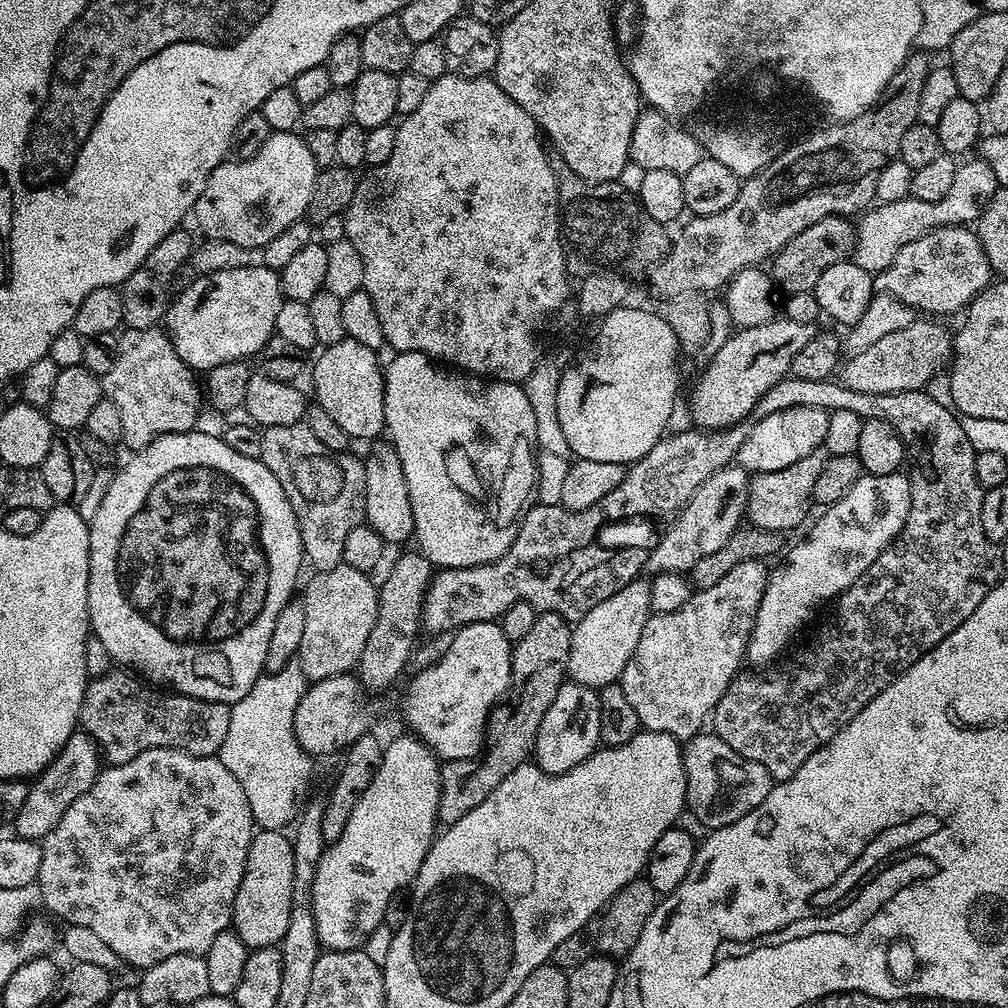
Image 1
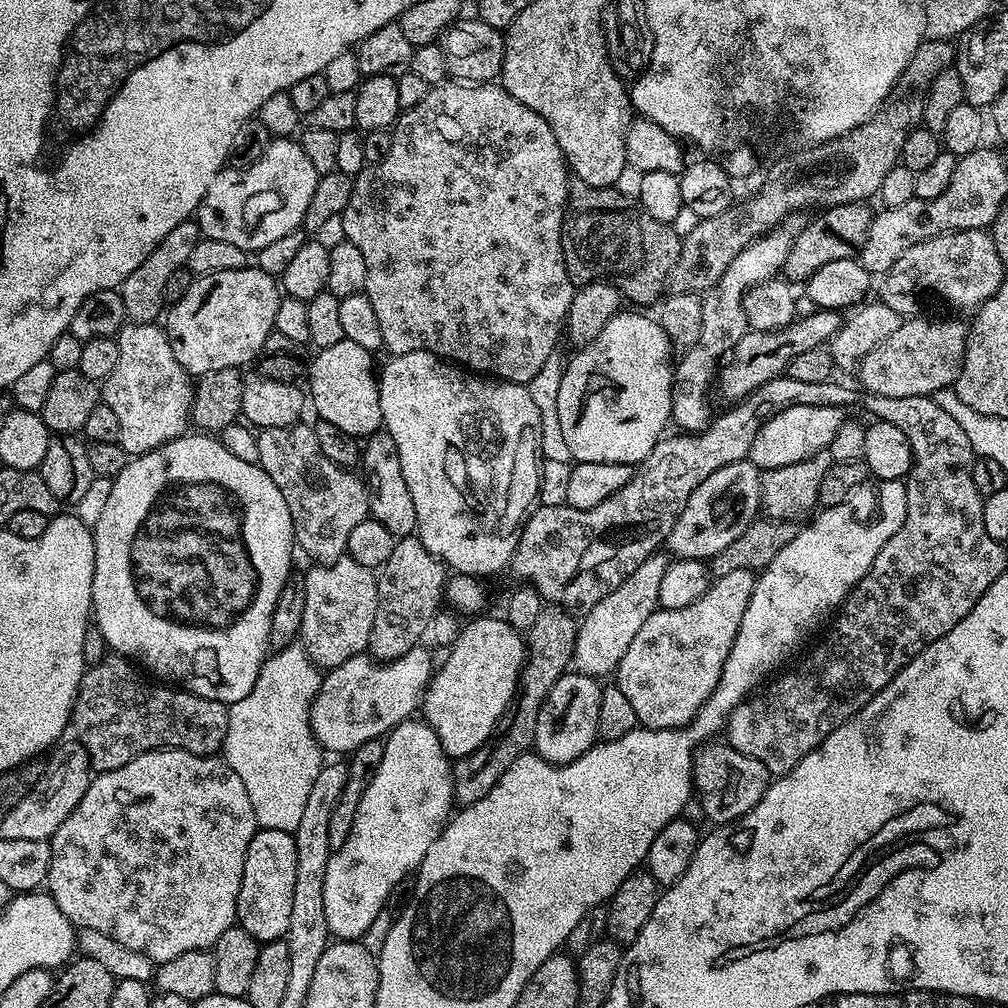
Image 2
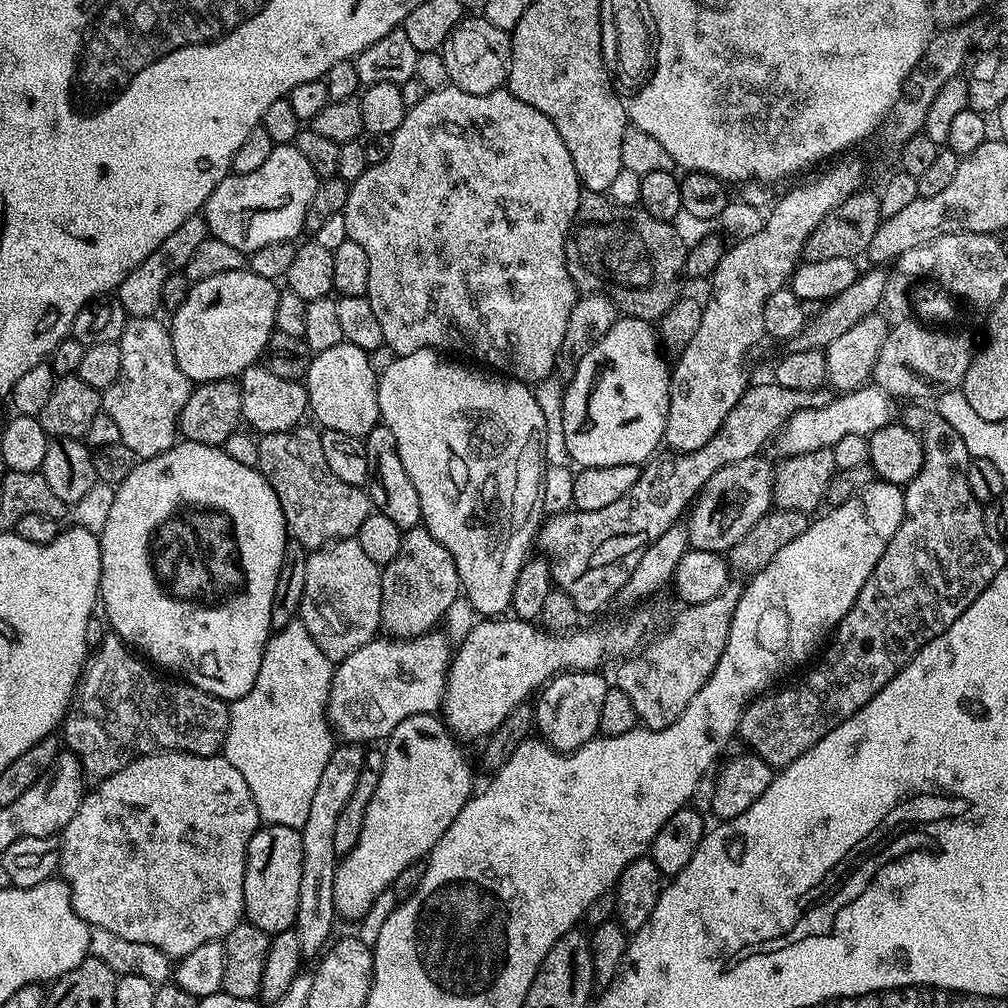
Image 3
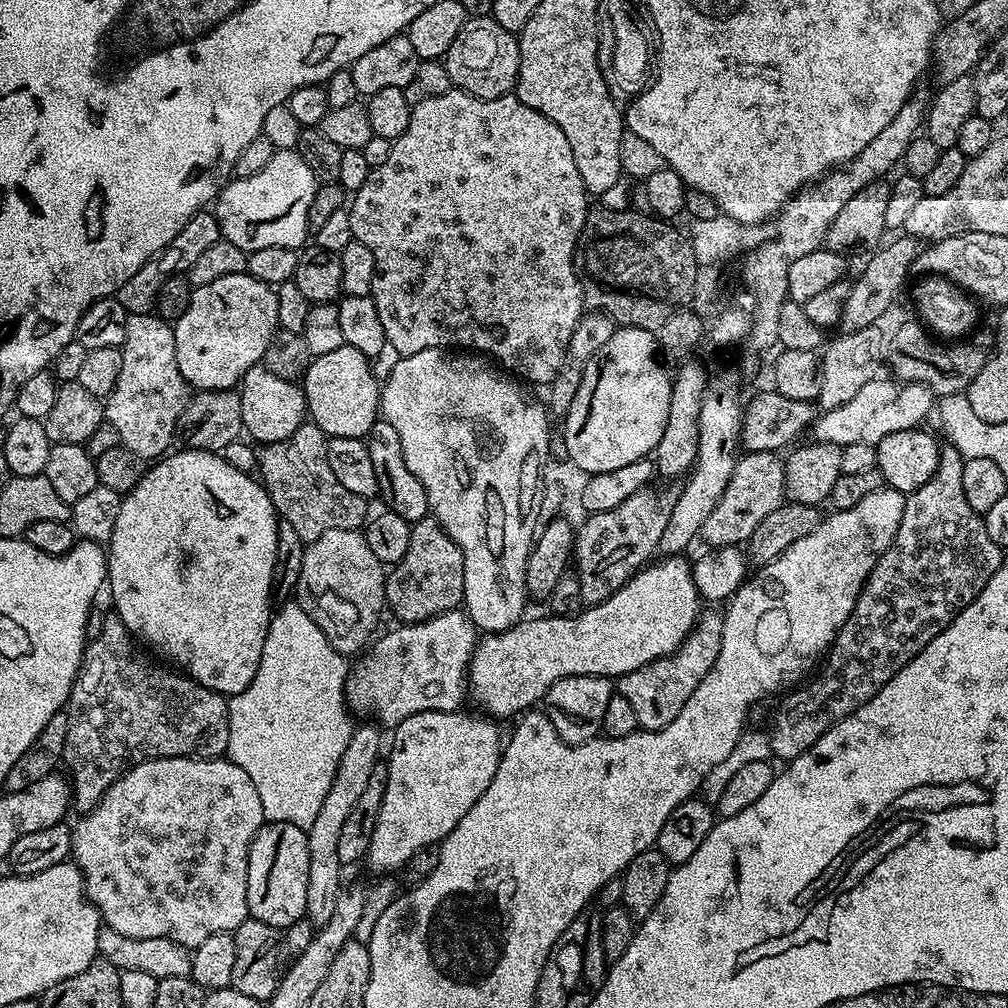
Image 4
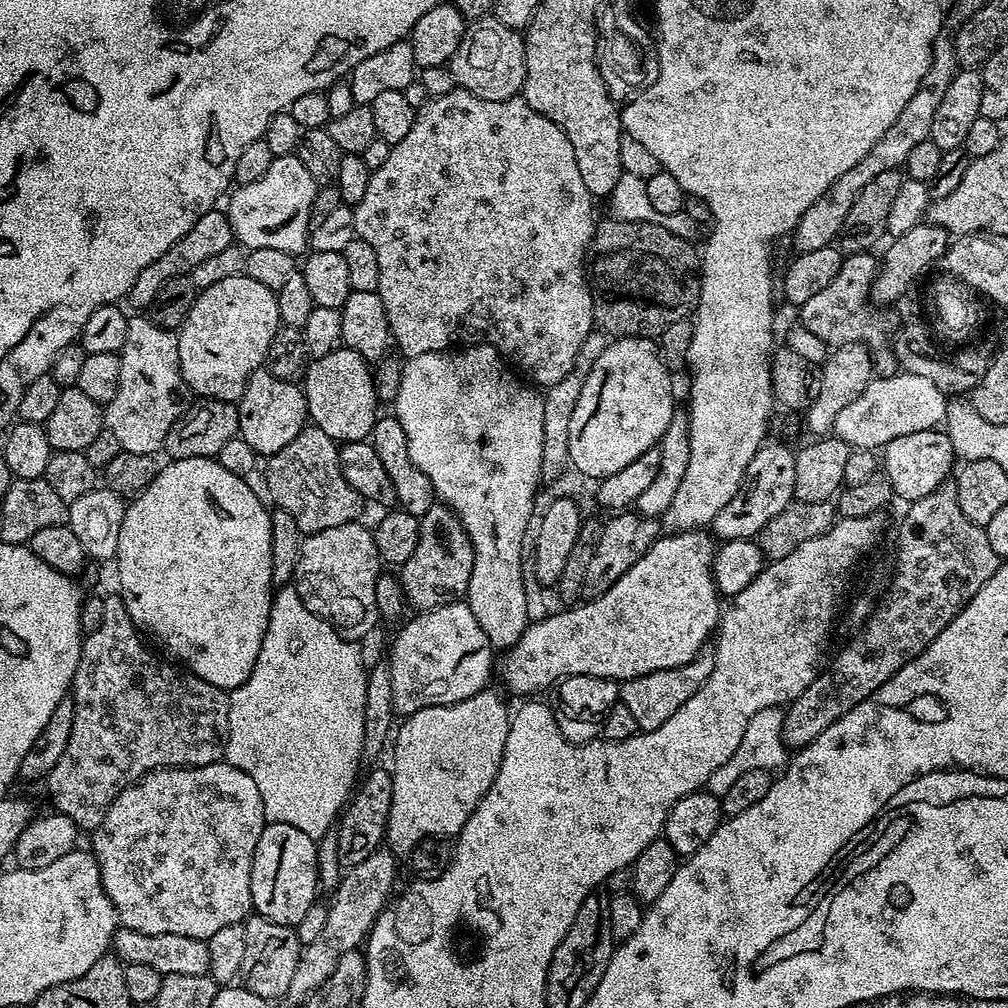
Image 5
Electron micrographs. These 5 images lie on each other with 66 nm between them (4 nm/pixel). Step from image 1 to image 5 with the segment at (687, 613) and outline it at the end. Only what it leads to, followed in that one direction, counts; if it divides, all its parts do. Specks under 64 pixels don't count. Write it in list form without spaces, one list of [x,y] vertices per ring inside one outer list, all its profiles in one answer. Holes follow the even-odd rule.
[[[705,646],[695,658],[682,666],[674,666],[670,670],[654,670],[654,674],[642,674],[633,680],[625,680],[620,684],[619,703],[626,705],[631,710],[633,717],[638,722],[640,732],[653,732],[662,726],[662,722],[670,722],[698,690],[710,678],[710,670],[714,670],[715,651]]]

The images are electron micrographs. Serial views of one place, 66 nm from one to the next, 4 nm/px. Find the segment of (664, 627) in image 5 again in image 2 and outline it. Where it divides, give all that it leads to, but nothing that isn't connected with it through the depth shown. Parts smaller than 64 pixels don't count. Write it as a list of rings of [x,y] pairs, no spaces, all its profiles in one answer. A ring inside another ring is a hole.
[[[480,614],[472,620],[460,633],[456,636],[456,641],[452,644],[452,649],[448,652],[448,661],[444,665],[435,669],[432,681],[428,683],[428,689],[424,692],[422,701],[422,719],[433,730],[434,734],[438,734],[438,740],[442,742],[442,748],[446,755],[450,758],[463,758],[469,756],[471,752],[476,752],[482,745],[491,738],[493,732],[496,731],[496,723],[502,718],[502,714],[510,706],[510,702],[516,697],[516,689],[520,687],[520,672],[524,669],[526,659],[526,640],[525,637],[514,626],[508,624],[507,619],[496,616],[488,616],[489,614]]]

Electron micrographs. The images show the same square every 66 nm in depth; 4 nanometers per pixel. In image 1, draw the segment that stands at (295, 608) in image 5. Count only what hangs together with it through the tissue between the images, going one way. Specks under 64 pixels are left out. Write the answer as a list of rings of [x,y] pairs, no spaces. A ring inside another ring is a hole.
[[[291,663],[277,672],[261,674],[248,693],[231,705],[230,730],[226,730],[226,742],[222,742],[218,758],[238,778],[257,829],[287,829],[287,824],[289,827],[297,819],[304,791],[312,780],[313,757],[302,750],[294,734],[294,712],[308,685],[304,671]]]

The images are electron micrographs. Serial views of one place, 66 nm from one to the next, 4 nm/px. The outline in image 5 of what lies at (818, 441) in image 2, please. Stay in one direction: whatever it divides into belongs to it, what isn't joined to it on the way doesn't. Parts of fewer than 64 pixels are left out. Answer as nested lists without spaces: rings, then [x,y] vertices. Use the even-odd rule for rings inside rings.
[[[901,371],[895,376],[874,378],[838,414],[832,432],[839,440],[848,443],[848,447],[883,449],[884,445],[894,442],[894,438],[902,438],[902,434],[918,434],[918,430],[940,428],[948,409],[949,397],[930,378],[922,378],[922,374],[910,374]]]

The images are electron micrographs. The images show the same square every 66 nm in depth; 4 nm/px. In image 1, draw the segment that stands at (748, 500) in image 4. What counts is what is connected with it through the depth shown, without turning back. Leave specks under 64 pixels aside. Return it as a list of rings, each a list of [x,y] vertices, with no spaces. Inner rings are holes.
[[[739,466],[723,468],[706,478],[706,482],[702,482],[700,489],[669,523],[673,524],[665,532],[663,530],[655,548],[647,553],[649,573],[691,573],[692,567],[701,558],[706,558],[706,554],[714,554],[714,550],[726,546],[726,538],[735,534],[745,519],[749,479],[749,473]]]

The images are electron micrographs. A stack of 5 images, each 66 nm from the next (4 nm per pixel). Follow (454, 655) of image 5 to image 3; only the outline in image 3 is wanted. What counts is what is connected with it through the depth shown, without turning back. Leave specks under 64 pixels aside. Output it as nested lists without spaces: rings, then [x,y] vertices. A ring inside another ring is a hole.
[[[440,630],[423,632],[408,640],[377,638],[366,642],[366,646],[354,650],[354,654],[335,665],[328,695],[328,722],[332,725],[333,733],[341,741],[364,746],[369,742],[387,741],[398,722],[406,718],[439,713],[444,702],[444,689],[448,687],[448,665],[452,663],[453,655],[453,645],[448,645],[447,638]]]

